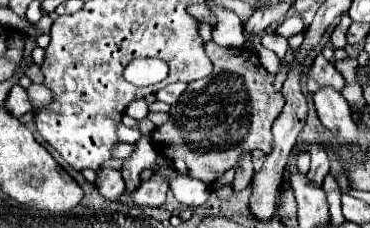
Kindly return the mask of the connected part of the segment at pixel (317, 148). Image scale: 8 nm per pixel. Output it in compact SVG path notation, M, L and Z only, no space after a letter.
M313 141L309 145L309 153L311 153L311 169L309 169L309 179L317 185L323 183L323 177L329 173L329 155L325 151L325 147L317 141Z

